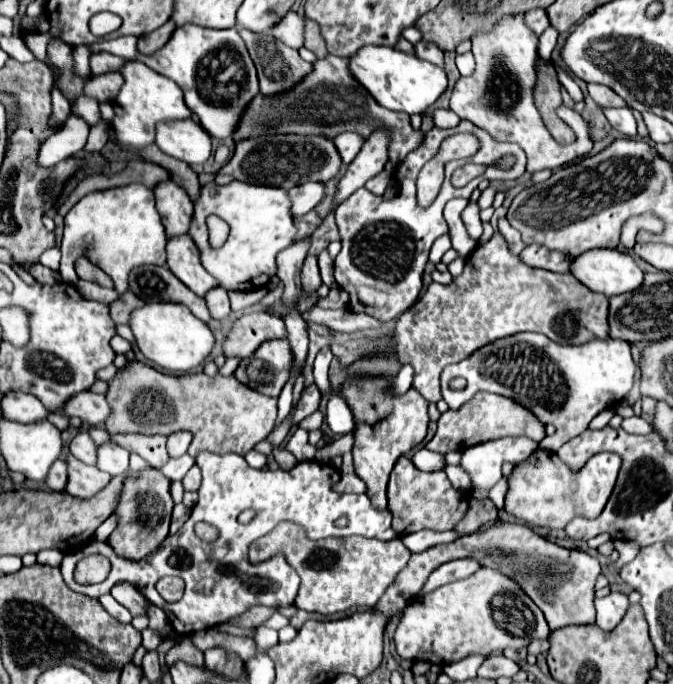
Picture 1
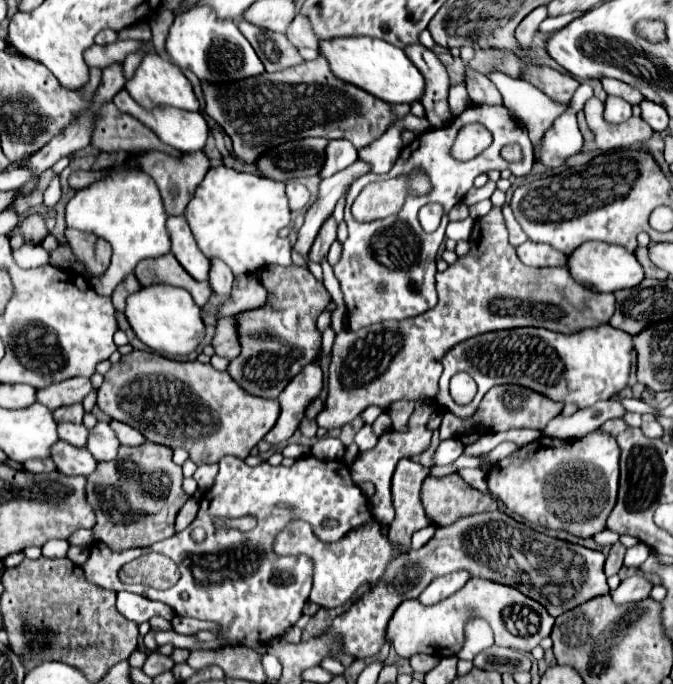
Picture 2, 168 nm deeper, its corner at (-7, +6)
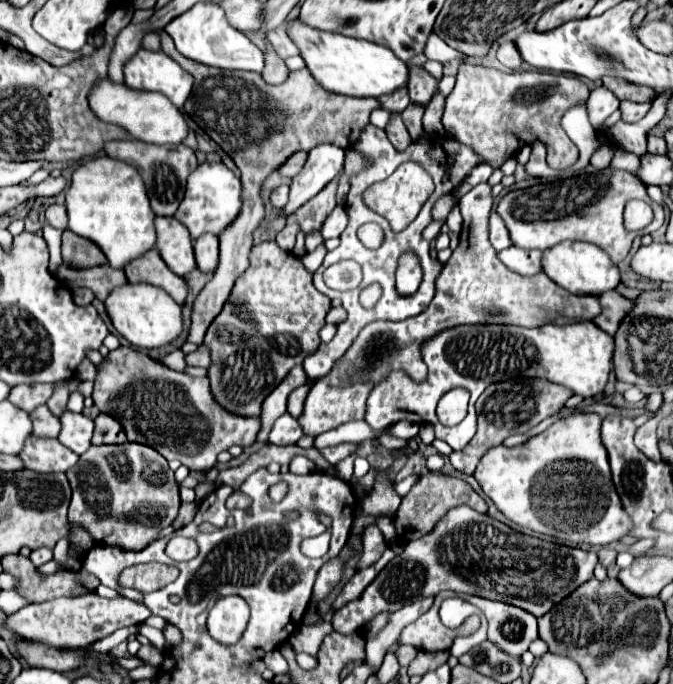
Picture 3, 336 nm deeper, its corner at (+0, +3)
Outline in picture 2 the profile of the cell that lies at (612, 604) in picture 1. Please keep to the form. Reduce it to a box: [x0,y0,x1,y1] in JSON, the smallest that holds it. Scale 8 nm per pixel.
[611,576,653,604]

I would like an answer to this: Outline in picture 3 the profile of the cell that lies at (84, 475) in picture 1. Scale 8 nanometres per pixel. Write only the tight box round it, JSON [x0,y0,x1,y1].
[20,437,78,473]

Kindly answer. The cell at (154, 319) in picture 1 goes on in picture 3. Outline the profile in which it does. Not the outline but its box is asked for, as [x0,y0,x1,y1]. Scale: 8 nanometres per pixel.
[106,283,182,349]

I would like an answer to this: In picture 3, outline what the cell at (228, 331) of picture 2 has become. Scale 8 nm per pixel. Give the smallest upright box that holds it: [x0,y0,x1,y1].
[186,345,212,367]

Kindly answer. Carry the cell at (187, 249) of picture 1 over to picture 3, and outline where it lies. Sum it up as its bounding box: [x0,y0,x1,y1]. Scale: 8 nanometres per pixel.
[156,217,196,277]

